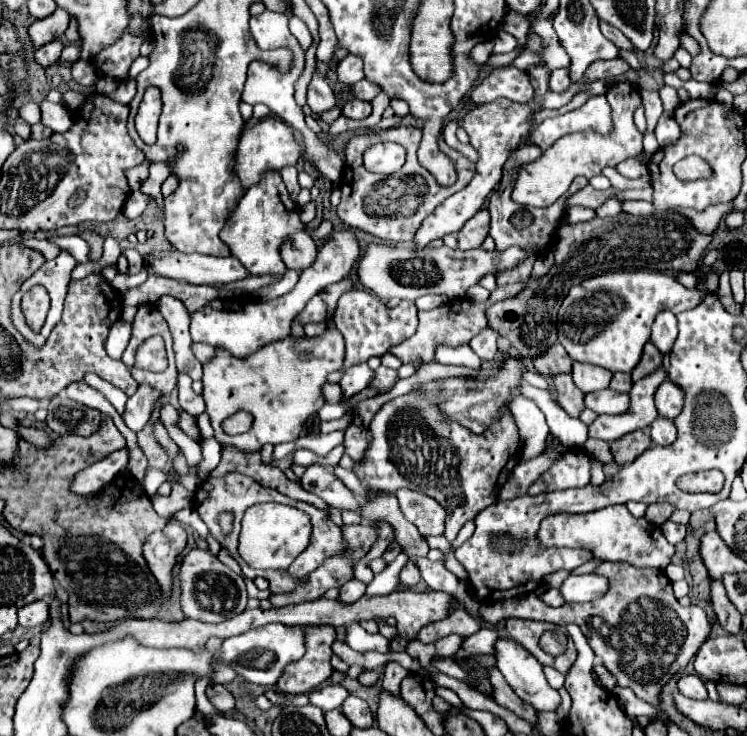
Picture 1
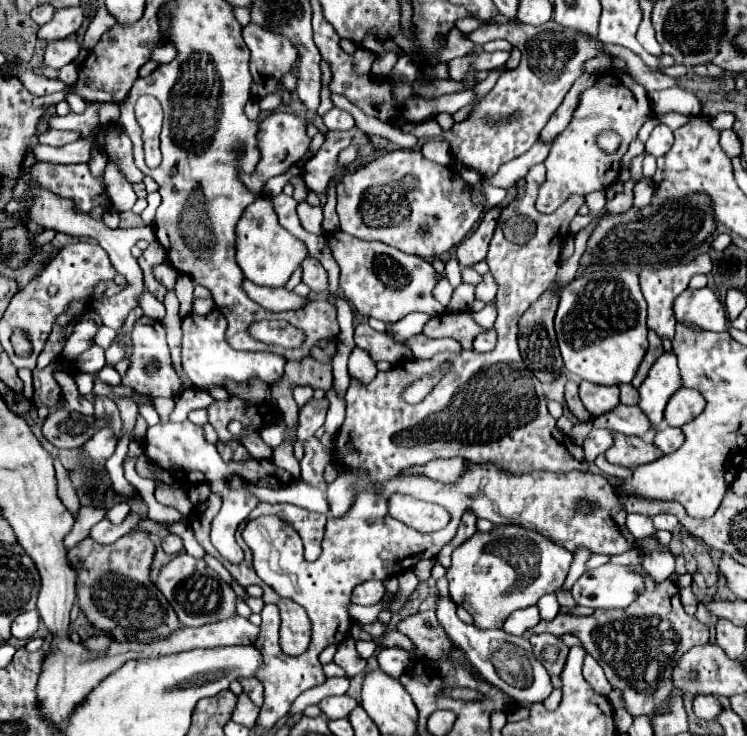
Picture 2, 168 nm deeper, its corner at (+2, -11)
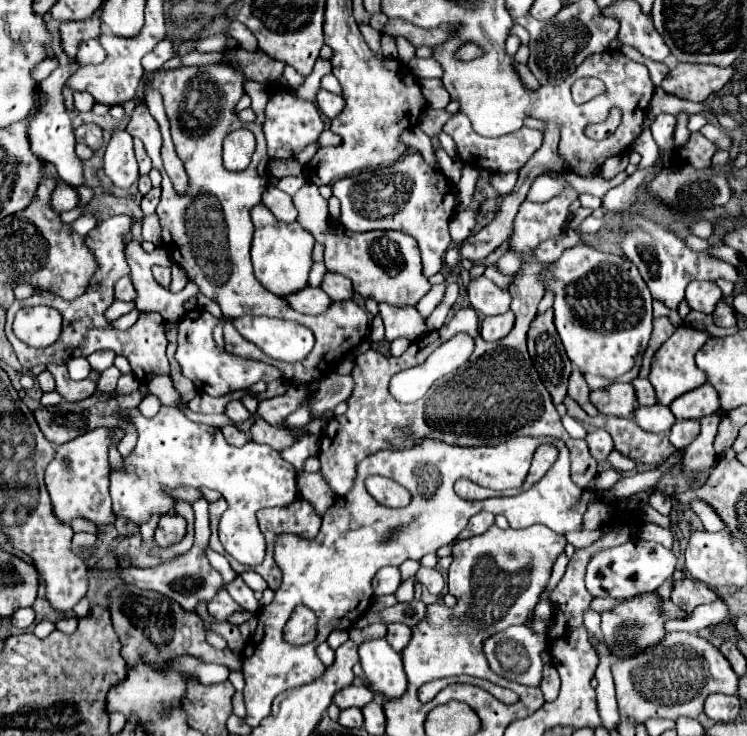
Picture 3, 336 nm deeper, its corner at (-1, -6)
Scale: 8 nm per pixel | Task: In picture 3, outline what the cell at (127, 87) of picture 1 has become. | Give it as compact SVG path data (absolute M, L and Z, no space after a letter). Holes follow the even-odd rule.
M112 130L104 154L104 170L110 180L128 190L138 180L138 164L132 150L132 136L126 130Z

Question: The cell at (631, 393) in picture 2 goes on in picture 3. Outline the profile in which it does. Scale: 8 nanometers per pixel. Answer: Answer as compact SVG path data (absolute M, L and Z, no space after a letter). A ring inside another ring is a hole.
M634 378L632 386L636 390L636 400L638 400L640 406L652 406L652 404L656 404L656 394L654 394L654 388L652 388L652 384L648 380Z

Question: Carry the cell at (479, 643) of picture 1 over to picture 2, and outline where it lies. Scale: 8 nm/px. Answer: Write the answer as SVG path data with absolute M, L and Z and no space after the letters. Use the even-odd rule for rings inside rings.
M533 605L533 607L519 609L513 615L509 615L509 619L505 621L505 627L503 629L509 631L509 633L513 633L513 635L523 635L531 627L535 627L539 621L541 621L539 609L537 609L537 605Z

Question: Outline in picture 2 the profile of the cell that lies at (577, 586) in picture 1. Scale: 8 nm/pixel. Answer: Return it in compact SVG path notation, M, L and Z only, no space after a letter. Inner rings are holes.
M605 563L585 571L571 593L577 605L593 609L625 609L645 591L645 577L633 567Z

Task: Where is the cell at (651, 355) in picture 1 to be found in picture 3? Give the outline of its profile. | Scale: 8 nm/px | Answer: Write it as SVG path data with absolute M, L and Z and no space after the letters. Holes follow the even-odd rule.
M666 316L662 318L654 318L654 332L650 338L650 346L644 352L644 360L642 360L642 368L640 368L640 378L646 378L650 372L650 360L654 358L656 350L662 346L662 342L674 332L674 326L670 324L670 320Z

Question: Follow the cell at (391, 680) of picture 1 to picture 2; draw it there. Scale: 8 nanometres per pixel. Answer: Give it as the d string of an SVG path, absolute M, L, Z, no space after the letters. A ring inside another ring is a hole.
M385 647L379 651L377 655L379 667L393 677L401 677L405 673L407 667L411 667L413 663L413 653L401 649L401 647Z

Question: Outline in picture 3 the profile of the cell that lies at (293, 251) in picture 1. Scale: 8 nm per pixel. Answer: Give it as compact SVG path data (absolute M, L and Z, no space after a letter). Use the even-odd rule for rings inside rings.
M326 272L322 278L320 288L332 298L332 300L348 300L352 296L352 282L336 272Z

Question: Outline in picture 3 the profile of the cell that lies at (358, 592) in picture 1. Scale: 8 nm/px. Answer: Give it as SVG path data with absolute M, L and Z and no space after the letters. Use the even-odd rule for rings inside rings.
M386 566L386 568L382 568L382 570L376 574L376 578L372 580L374 596L394 594L398 586L400 586L400 570L398 570L396 566Z

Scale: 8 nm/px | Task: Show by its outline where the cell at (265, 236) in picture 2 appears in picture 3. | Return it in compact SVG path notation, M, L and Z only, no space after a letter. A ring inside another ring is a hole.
M260 202L250 210L254 222L254 238L252 238L252 266L258 282L276 296L288 296L298 292L308 282L308 272L312 266L312 248L314 238L300 224L286 224L276 220L276 216Z

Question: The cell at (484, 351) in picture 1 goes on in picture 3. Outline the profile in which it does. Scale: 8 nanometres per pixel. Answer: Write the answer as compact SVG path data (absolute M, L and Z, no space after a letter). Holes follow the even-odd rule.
M508 310L506 314L498 314L498 316L486 316L484 322L480 324L480 336L486 342L496 342L500 338L504 338L514 326L514 314Z

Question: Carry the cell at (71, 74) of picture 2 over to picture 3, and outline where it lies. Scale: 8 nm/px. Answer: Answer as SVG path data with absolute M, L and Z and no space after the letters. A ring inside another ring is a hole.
M72 60L64 66L58 66L42 84L40 84L40 90L44 90L48 94L48 104L30 120L30 128L28 128L28 136L30 136L30 146L32 146L32 152L46 160L46 162L52 162L58 170L58 176L64 178L66 182L70 182L72 186L80 186L82 184L82 162L80 158L74 154L74 134L72 134L72 122L70 122L70 116L66 114L64 110L64 104L62 104L62 86L64 82L80 68L80 62L78 60Z

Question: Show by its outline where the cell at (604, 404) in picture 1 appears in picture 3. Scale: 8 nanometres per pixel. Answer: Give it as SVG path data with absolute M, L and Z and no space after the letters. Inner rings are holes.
M654 404L654 406L638 406L632 412L632 420L648 432L654 434L668 434L668 430L672 428L672 424L676 422L676 418L672 418L672 412L668 406L662 404Z

